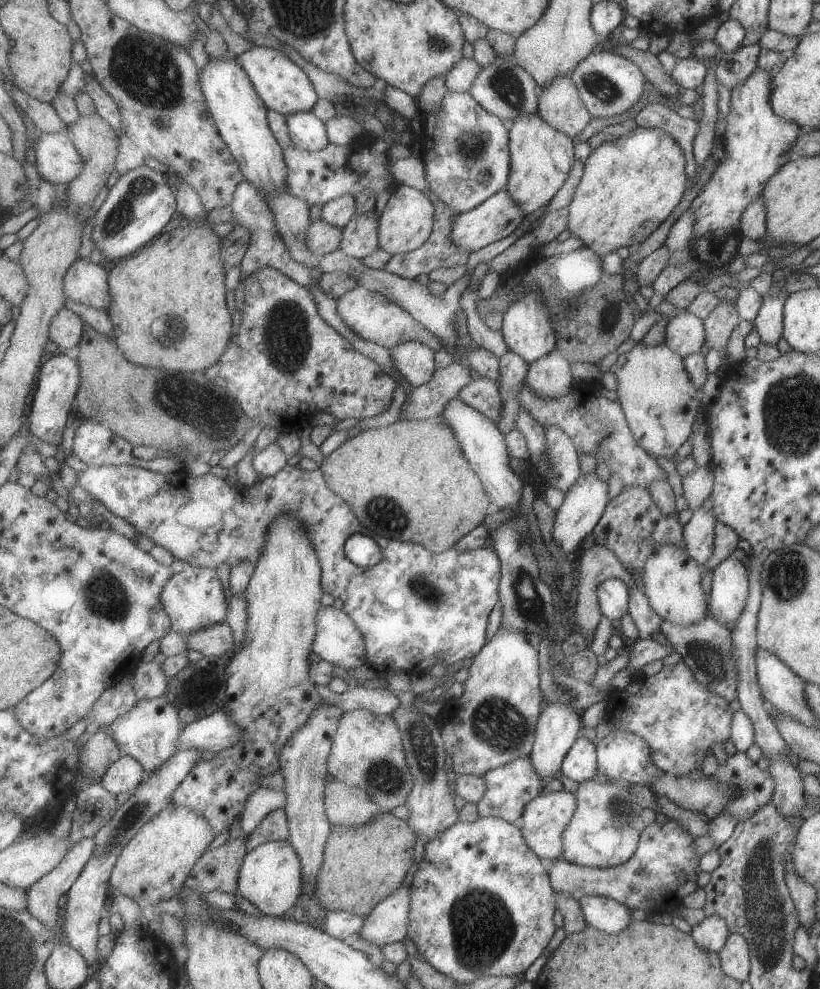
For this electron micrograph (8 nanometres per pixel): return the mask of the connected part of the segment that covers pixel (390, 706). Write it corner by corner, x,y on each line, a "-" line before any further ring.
321,686
320,691
326,703
340,706
345,712
366,709
377,715
394,715
394,712
402,706
400,696
385,688
359,687
347,690
345,693
336,693
330,686

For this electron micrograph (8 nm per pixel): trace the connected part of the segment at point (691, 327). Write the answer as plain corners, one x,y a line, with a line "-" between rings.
688,311
671,316
667,324
665,343
678,356
696,354
706,341
703,320

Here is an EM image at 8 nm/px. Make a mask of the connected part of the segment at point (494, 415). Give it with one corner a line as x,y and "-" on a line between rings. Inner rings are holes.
491,378
474,379
460,392
460,400
465,400
466,404
477,408
497,423
504,416
502,389
499,383

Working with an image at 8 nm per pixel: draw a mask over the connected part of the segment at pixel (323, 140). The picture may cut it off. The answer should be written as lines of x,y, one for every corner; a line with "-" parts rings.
314,111
293,114
288,120
295,145
301,149
316,152
326,150
332,144
326,122

